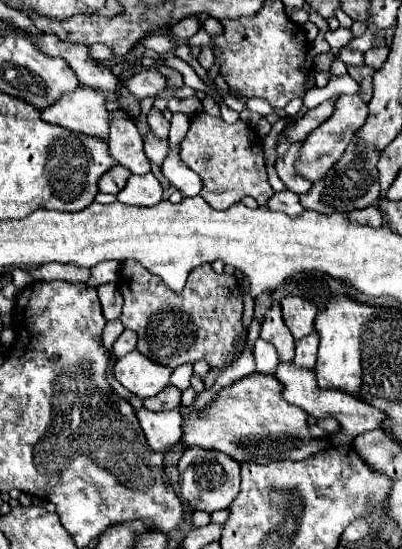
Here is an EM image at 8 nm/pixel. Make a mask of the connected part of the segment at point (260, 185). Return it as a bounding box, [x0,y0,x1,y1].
[179,111,273,209]

